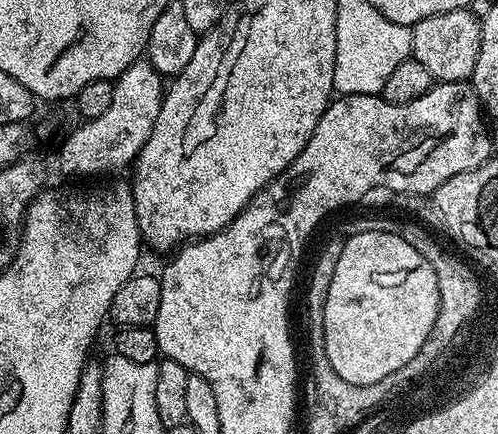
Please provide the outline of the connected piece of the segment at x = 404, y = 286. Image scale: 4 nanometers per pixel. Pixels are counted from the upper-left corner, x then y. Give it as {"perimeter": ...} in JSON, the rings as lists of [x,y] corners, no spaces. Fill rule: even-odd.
{"perimeter":[[[372,231],[356,233],[349,236],[345,242],[347,243],[343,242],[338,252],[336,269],[332,273],[332,281],[328,285],[328,297],[324,301],[322,310],[324,349],[332,369],[336,369],[336,373],[340,373],[340,377],[344,377],[344,381],[352,381],[352,385],[372,385],[376,381],[384,381],[384,377],[388,377],[390,373],[394,373],[401,366],[408,364],[408,361],[419,352],[420,345],[424,345],[424,341],[428,341],[428,333],[432,333],[432,325],[436,325],[438,306],[441,303],[440,289],[437,288],[436,273],[433,272],[432,265],[415,247],[408,245],[408,241],[404,241],[404,237],[394,233]]]}

